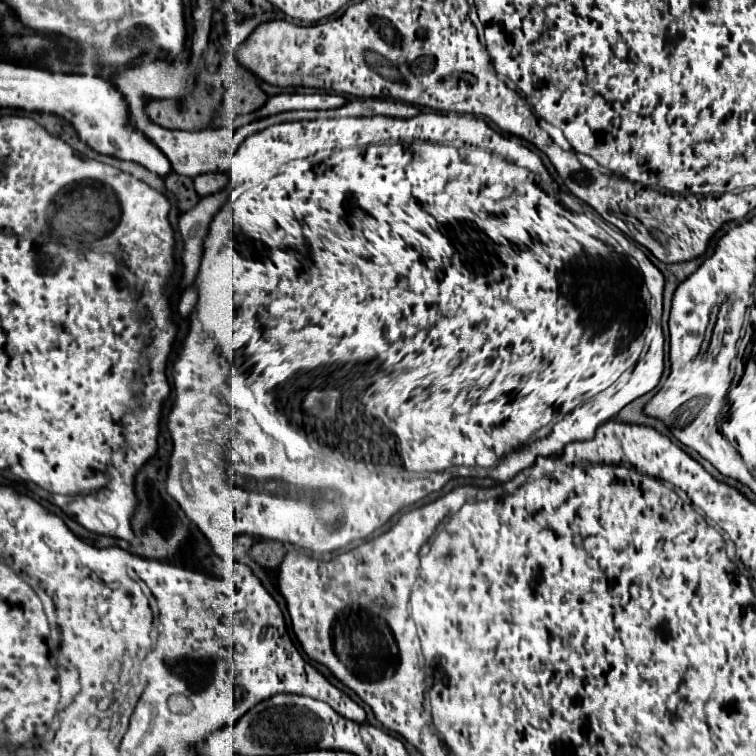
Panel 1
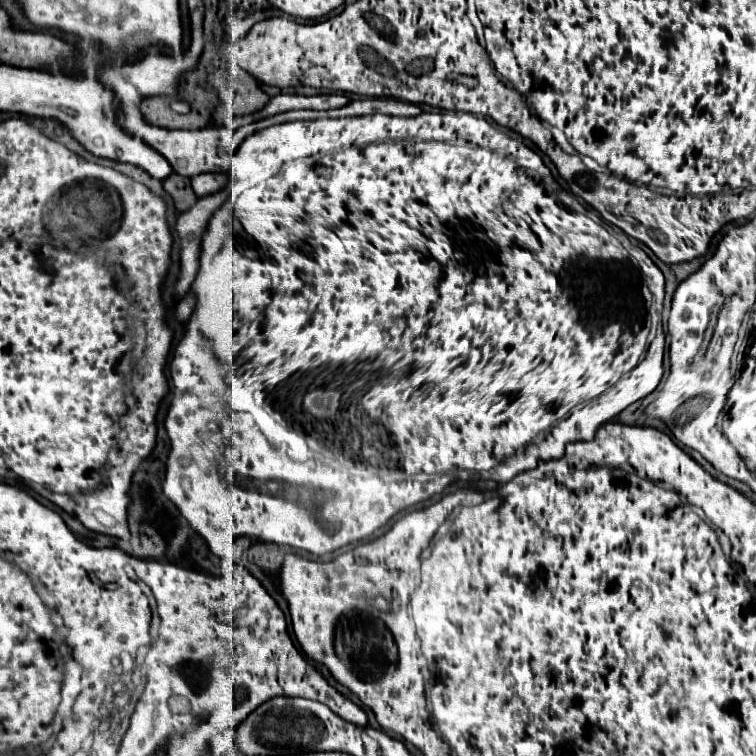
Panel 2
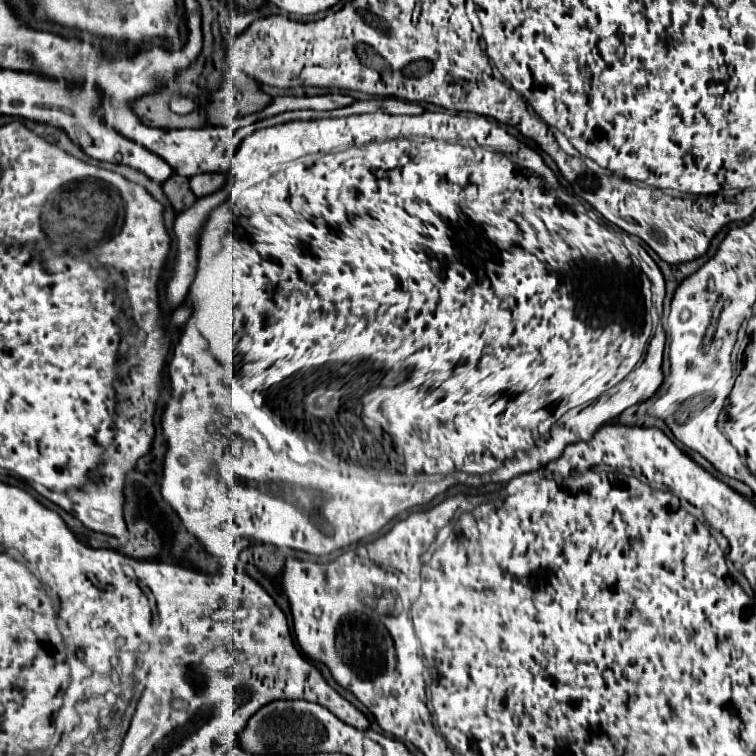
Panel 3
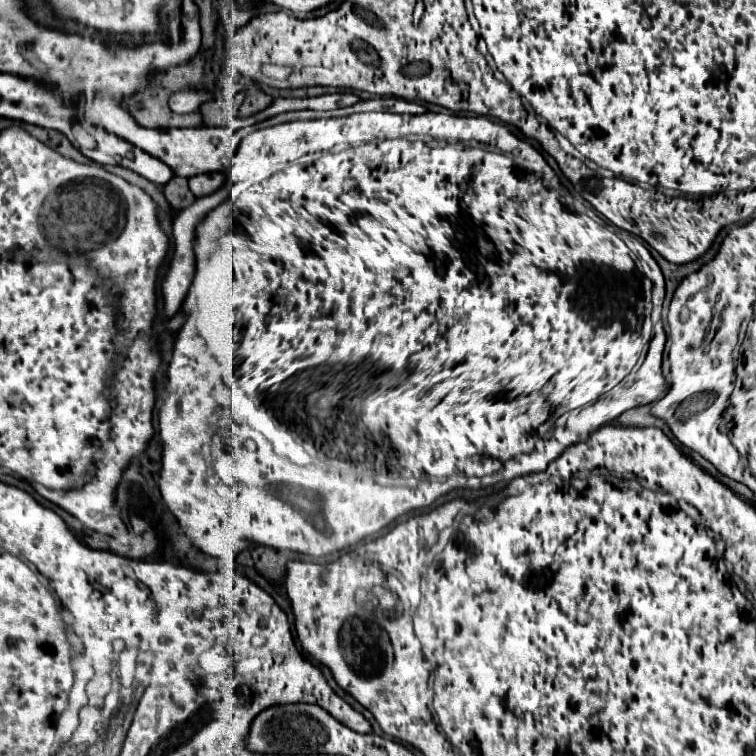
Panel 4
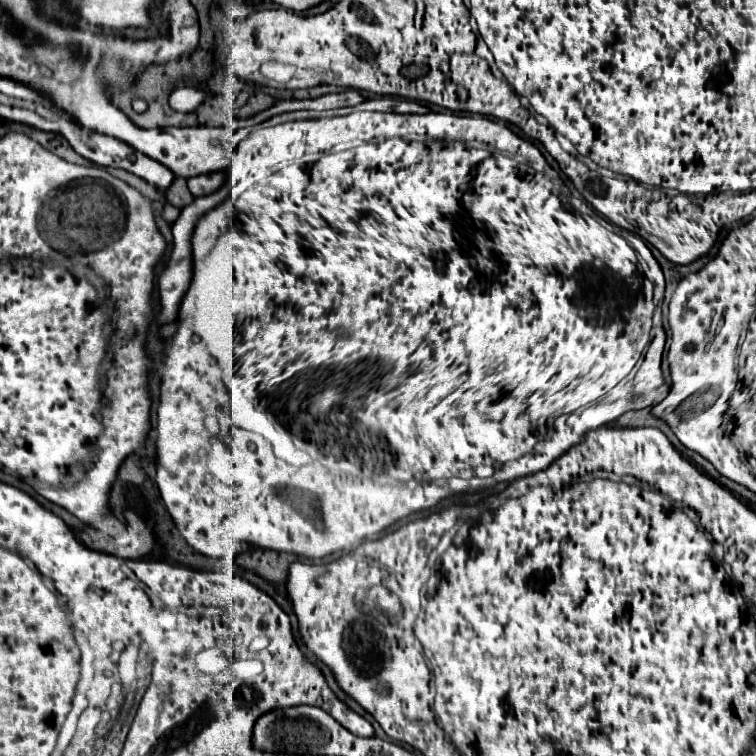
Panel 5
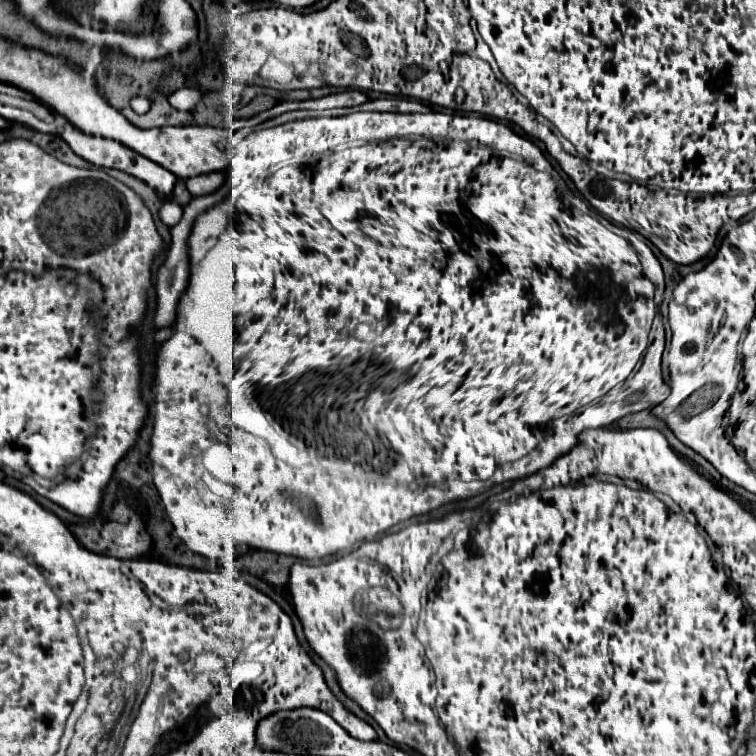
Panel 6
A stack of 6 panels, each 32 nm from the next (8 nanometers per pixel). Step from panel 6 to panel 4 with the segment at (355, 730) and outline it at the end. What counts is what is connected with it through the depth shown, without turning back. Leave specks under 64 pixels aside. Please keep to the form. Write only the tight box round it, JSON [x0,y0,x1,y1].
[330,712,372,734]

